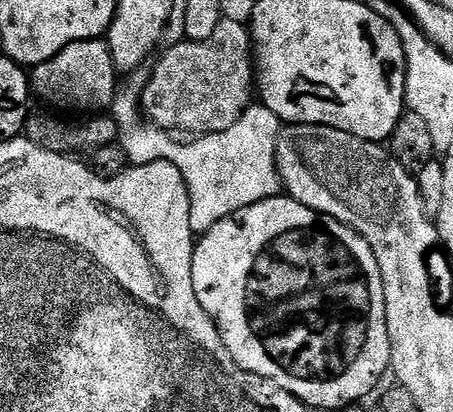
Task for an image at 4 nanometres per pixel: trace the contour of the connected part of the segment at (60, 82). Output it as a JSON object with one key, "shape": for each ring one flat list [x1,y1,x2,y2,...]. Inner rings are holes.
{"shape":[[107,40,75,41,58,55,35,66,30,73,30,85,44,97,65,97,84,109,100,111,103,105,111,106,118,92,116,64]]}

